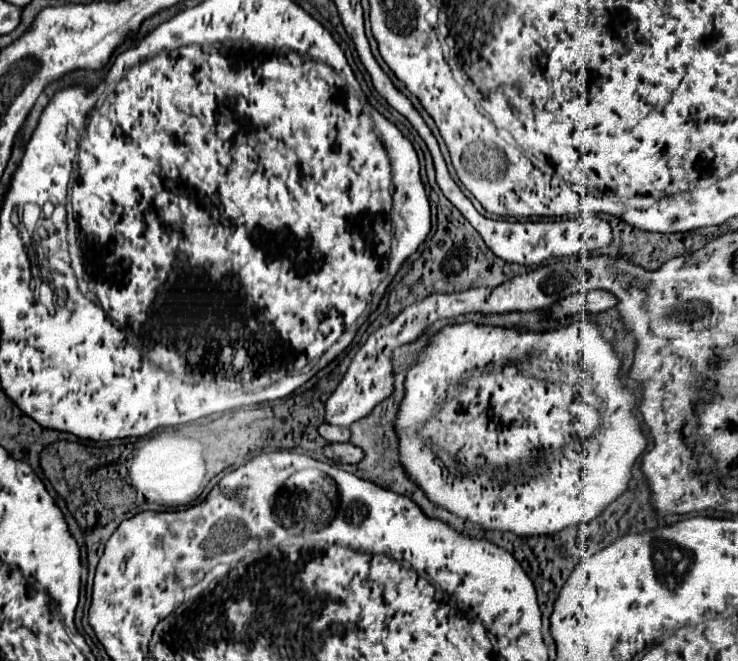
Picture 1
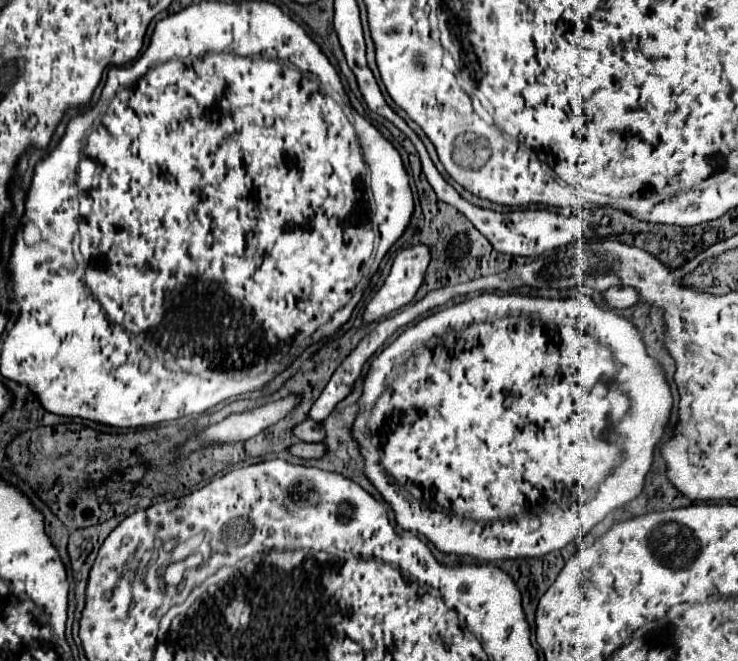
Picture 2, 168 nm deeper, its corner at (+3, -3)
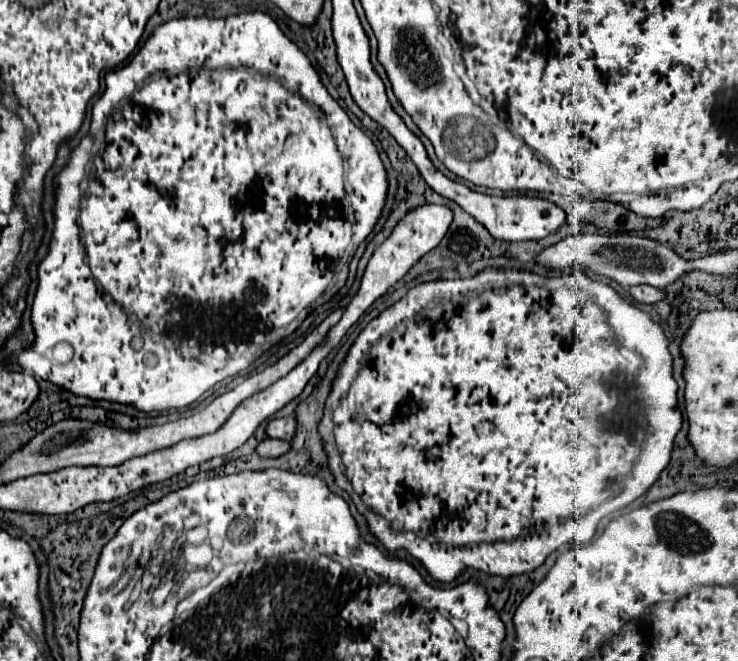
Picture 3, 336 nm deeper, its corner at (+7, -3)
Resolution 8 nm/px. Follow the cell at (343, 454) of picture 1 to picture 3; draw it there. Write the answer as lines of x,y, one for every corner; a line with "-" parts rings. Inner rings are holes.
263,439
263,441
257,445
255,453
257,453
257,455
261,455
261,457
277,457
277,455
281,455
281,451
285,451
285,447
289,447
289,443
287,443
287,441

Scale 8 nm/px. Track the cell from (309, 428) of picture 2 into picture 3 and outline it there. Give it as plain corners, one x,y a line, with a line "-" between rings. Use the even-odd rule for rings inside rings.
281,417
281,419
271,419
265,427
267,437
271,439
285,439
289,441
289,435
293,435
293,417

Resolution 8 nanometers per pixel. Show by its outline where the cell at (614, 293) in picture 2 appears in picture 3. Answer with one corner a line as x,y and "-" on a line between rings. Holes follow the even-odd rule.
635,285
629,289
629,293
639,301
639,303
655,303
655,301
661,301
665,299
663,295
663,289
655,289
655,287
649,287
649,285

